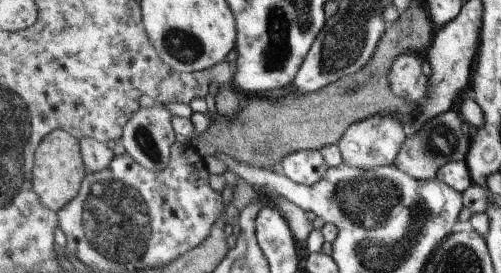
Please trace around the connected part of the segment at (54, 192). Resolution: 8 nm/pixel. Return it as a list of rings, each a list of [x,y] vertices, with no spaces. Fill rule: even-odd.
[[[55,130],[40,143],[36,153],[33,186],[44,206],[54,212],[60,212],[79,195],[86,177],[87,166],[82,154],[81,140],[78,137],[72,136],[68,131]]]

